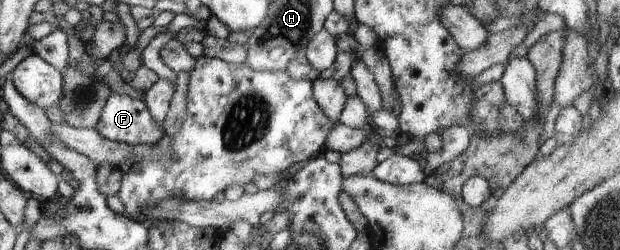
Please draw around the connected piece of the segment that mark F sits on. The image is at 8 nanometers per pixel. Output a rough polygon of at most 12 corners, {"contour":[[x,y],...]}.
{"contour":[[113,92],[94,130],[131,145],[164,134],[142,99]]}

